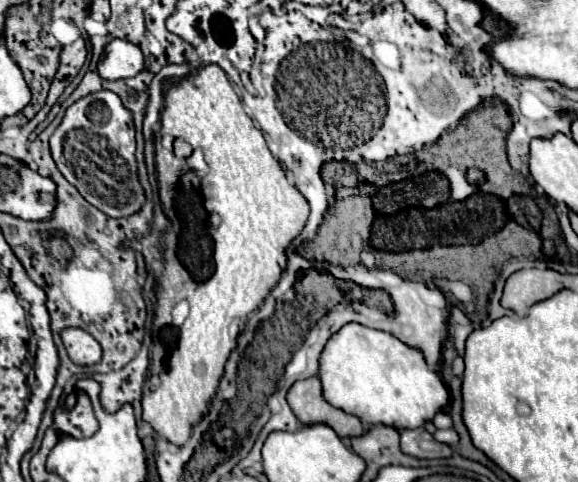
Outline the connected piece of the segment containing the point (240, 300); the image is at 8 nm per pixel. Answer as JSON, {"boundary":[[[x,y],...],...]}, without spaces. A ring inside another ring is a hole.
{"boundary":[[[207,65],[207,67],[203,67],[201,71],[197,71],[197,75],[189,75],[187,79],[183,79],[183,81],[179,81],[177,85],[173,85],[171,89],[167,89],[165,91],[165,107],[163,107],[163,115],[161,115],[161,135],[173,135],[173,137],[183,137],[183,139],[187,139],[187,143],[191,145],[191,147],[199,147],[201,151],[203,151],[203,157],[205,157],[205,161],[207,161],[207,165],[209,165],[209,173],[203,177],[203,181],[209,181],[211,183],[211,187],[209,189],[205,189],[203,187],[203,207],[207,209],[207,211],[215,211],[215,213],[219,213],[219,217],[221,217],[221,225],[219,225],[219,229],[215,229],[215,231],[211,231],[209,235],[211,235],[211,241],[209,241],[209,237],[207,237],[207,247],[195,247],[195,245],[177,245],[177,249],[175,249],[175,255],[177,255],[177,259],[179,259],[179,263],[181,263],[181,267],[183,267],[183,273],[179,273],[173,281],[175,281],[175,297],[173,297],[173,287],[169,289],[171,291],[171,307],[163,307],[163,313],[157,313],[157,317],[155,317],[155,323],[153,323],[153,349],[151,349],[151,375],[153,377],[157,377],[159,379],[159,385],[157,387],[147,387],[147,391],[149,393],[145,393],[143,395],[143,421],[145,423],[149,423],[161,437],[165,437],[169,443],[173,443],[173,445],[185,445],[187,443],[187,439],[189,439],[189,435],[191,435],[191,429],[193,429],[193,425],[195,423],[199,423],[207,413],[209,413],[209,401],[213,401],[215,399],[215,391],[217,391],[217,387],[219,387],[219,381],[221,381],[221,377],[223,377],[223,373],[225,373],[225,363],[227,363],[227,357],[231,355],[231,351],[235,349],[235,345],[237,345],[237,337],[241,335],[241,331],[245,329],[245,325],[247,325],[247,315],[249,313],[253,313],[263,301],[265,301],[265,295],[269,295],[271,293],[271,289],[279,283],[279,277],[283,275],[283,271],[287,269],[287,245],[303,231],[303,225],[307,223],[307,217],[309,217],[309,205],[307,205],[307,199],[299,193],[299,189],[293,185],[293,183],[289,183],[287,181],[287,173],[285,173],[285,169],[279,165],[279,161],[271,155],[271,151],[269,151],[269,147],[267,147],[267,143],[265,143],[265,139],[263,139],[263,133],[255,127],[255,123],[247,117],[247,113],[243,111],[243,103],[241,103],[241,99],[237,97],[237,93],[233,91],[233,87],[229,85],[229,81],[227,81],[227,77],[225,77],[225,71],[221,69],[221,67],[217,67],[217,65]],[[183,299],[187,299],[187,303],[189,303],[189,315],[187,315],[187,319],[181,323],[181,329],[175,325],[175,321],[173,321],[173,303],[179,303],[179,301],[183,301]]]}

